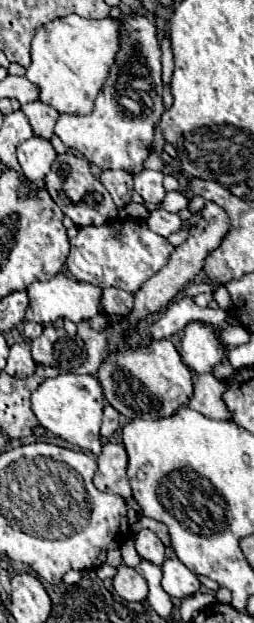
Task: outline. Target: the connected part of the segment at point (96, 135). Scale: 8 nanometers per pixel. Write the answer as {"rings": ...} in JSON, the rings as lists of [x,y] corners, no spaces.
{"rings":[[[123,16],[121,50],[95,100],[93,112],[87,116],[61,114],[55,134],[65,146],[79,150],[99,170],[125,170],[135,176],[145,170],[143,164],[151,150],[155,124],[165,112],[161,92],[161,48],[155,26],[145,16]]]}

